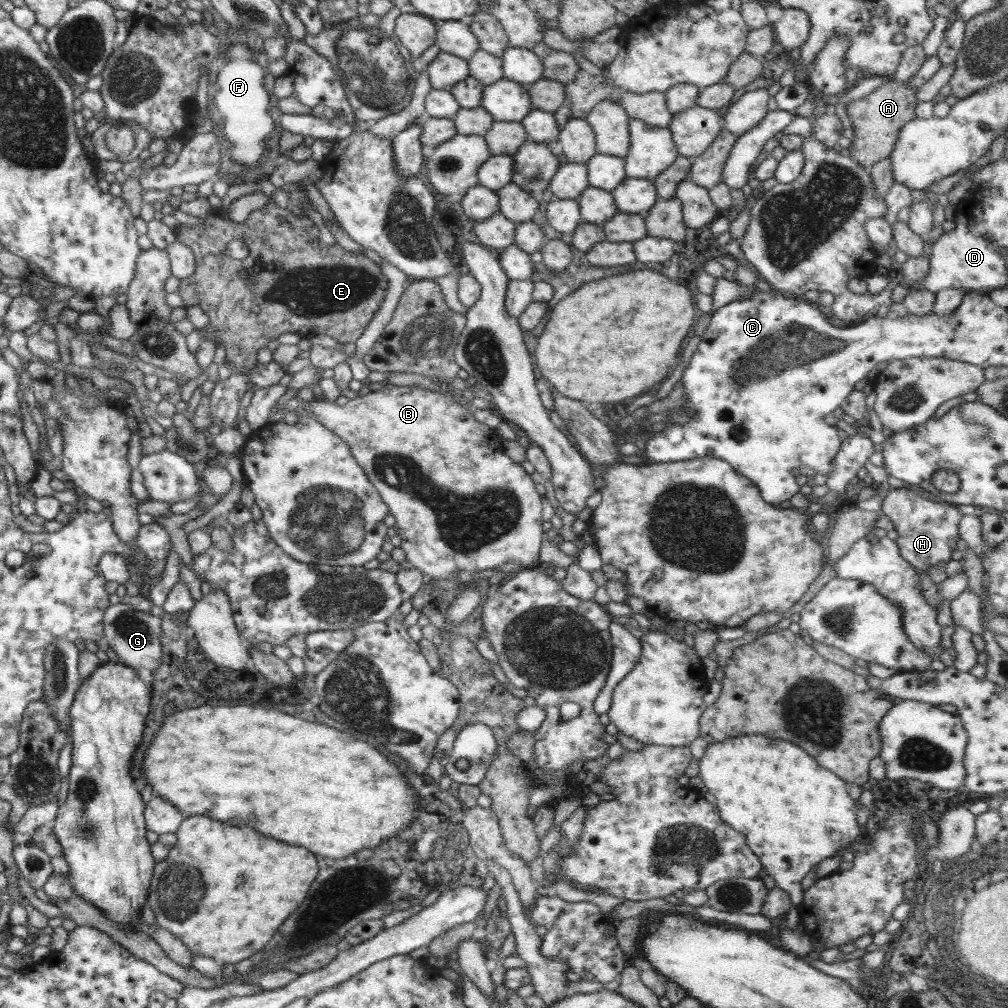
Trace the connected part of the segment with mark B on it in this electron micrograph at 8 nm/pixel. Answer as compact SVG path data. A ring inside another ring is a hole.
M384 384L374 387L374 389L368 394L364 394L364 396L351 396L345 406L339 406L335 402L330 403L325 401L325 399L319 400L314 397L310 401L290 399L283 408L271 415L269 418L270 422L282 422L286 410L294 412L297 416L310 415L349 445L350 452L357 460L358 466L364 470L368 480L374 485L382 501L388 505L389 513L394 516L397 535L401 538L400 547L404 550L407 561L412 563L413 568L420 569L424 575L435 578L436 581L463 580L475 572L494 569L494 567L498 568L501 564L506 564L506 562L520 564L522 568L528 568L538 563L540 544L546 538L542 526L541 495L536 491L535 483L530 478L530 474L524 471L522 465L512 461L503 452L501 436L493 428L476 420L473 415L473 408L469 405L457 403L444 392L420 388L418 386Z

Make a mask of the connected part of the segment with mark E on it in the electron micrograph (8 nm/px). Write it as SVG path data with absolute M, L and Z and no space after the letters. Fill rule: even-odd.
M274 204L250 212L244 224L232 222L229 218L209 216L204 220L204 226L190 228L178 224L174 233L178 242L192 250L196 264L194 275L180 280L180 288L176 293L182 297L186 306L200 306L204 310L210 319L209 326L216 336L216 343L226 345L224 358L236 366L252 367L257 363L258 350L284 333L304 332L307 338L324 334L352 347L381 307L389 287L388 279L379 265L370 258L348 252L339 245L328 246L319 239L318 228L310 218L295 216L289 208ZM234 239L242 240L250 254L245 260L230 257L220 260L218 255L225 254L226 245ZM276 261L282 263L280 271L274 266ZM240 271L246 271L248 277L240 278Z

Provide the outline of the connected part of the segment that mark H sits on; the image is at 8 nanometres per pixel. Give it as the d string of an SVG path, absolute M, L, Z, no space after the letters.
M894 488L881 492L883 495L881 512L883 512L895 526L898 533L896 544L900 554L914 568L928 572L934 564L944 566L951 559L952 550L957 548L959 539L959 524L963 514L955 506L946 501L935 502L926 499L908 488Z

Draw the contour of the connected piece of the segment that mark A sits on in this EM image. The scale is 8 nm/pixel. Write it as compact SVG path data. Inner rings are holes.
M888 80L879 86L872 94L860 100L850 101L846 105L848 118L854 127L854 136L849 146L849 157L857 160L858 164L871 168L878 160L890 156L900 129L915 117L915 106L918 104L916 91L909 80Z

